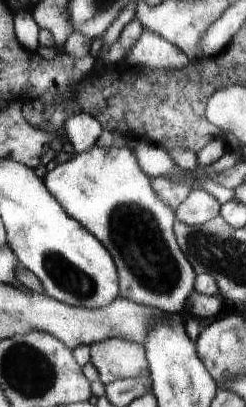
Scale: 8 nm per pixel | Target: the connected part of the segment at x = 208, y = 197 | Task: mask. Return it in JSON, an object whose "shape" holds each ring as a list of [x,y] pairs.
{"shape":[[[203,189],[192,190],[176,208],[176,220],[191,226],[208,223],[218,216],[220,205],[217,199]]]}

